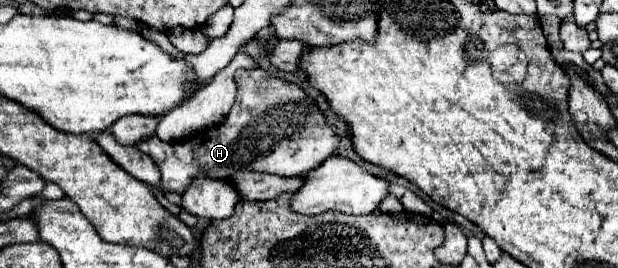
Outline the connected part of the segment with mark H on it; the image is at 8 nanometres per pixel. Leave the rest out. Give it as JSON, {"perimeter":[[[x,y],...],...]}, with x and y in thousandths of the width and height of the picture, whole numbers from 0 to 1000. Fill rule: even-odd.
{"perimeter":[[[422,254],[383,261],[380,306],[383,306],[383,366],[374,418],[361,448],[361,463],[332,478],[286,530],[264,530],[254,507],[244,507],[222,537],[222,552],[231,575],[244,582],[248,604],[257,619],[261,701],[267,716],[296,724],[299,701],[309,687],[309,672],[319,664],[325,642],[335,642],[338,657],[351,657],[351,664],[377,664],[387,619],[396,634],[416,634],[416,642],[435,642],[435,649],[455,649],[455,657],[497,649],[542,575],[552,530],[552,507],[539,485],[542,470],[529,455],[526,425],[513,403],[513,388],[500,366],[500,351],[487,321],[481,321],[477,306],[464,306],[458,291],[439,284],[432,261],[422,261]]]}

